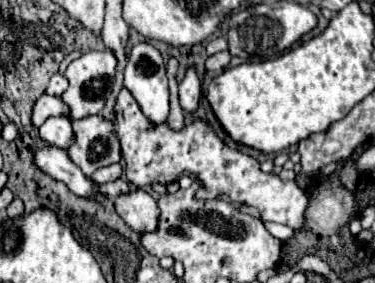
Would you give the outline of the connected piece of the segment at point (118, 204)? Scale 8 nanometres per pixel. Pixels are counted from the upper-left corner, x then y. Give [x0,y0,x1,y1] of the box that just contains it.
[115,188,159,232]

